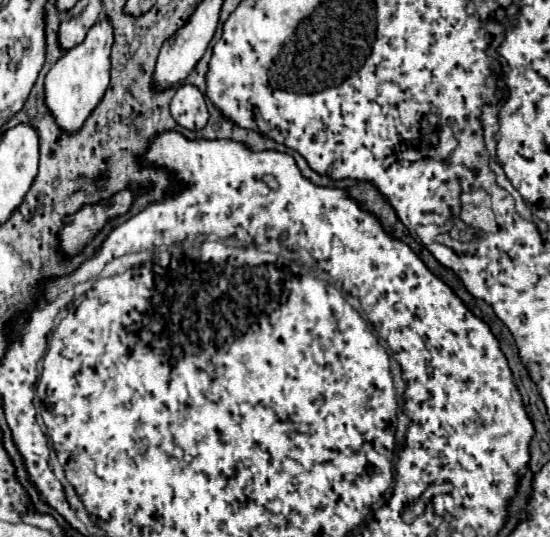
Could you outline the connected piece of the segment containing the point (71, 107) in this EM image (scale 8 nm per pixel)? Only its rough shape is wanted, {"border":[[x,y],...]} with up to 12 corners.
{"border":[[100,17],[46,75],[46,105],[72,133],[110,83],[114,29]]}

